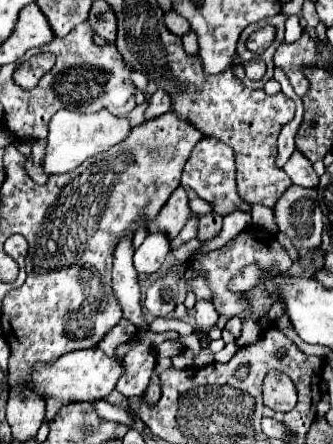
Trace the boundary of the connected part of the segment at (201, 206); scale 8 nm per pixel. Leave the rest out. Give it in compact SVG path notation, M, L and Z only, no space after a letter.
M188 190L188 196L190 196L190 204L192 204L192 212L194 214L216 214L214 212L214 206L210 204L210 202L206 202L206 200L202 200L194 190Z

